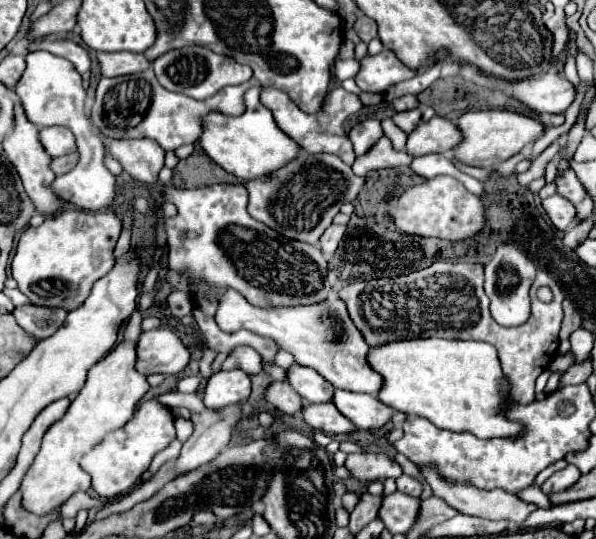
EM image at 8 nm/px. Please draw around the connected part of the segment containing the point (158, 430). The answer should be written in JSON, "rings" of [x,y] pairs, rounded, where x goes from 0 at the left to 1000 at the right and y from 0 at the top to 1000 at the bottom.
{"rings":[[[243,744],[227,763],[223,777],[210,785],[210,792],[186,800],[180,814],[173,814],[173,822],[166,822],[163,829],[156,829],[156,837],[139,844],[136,866],[153,881],[159,915],[186,926],[203,915],[213,915],[230,892],[237,892],[237,881],[247,874],[257,844],[277,833],[290,814],[294,792],[287,763],[267,744]]]}

